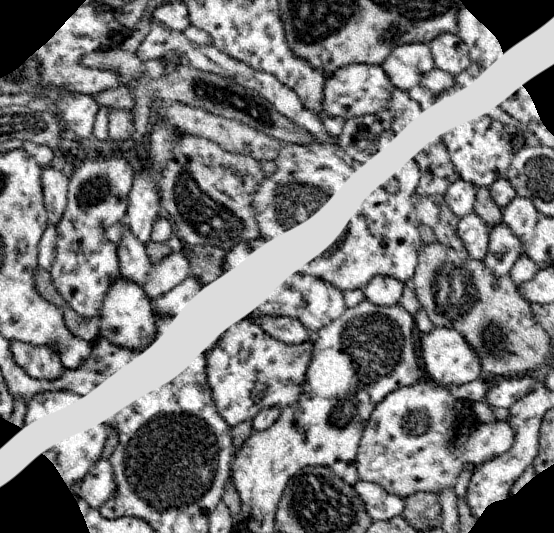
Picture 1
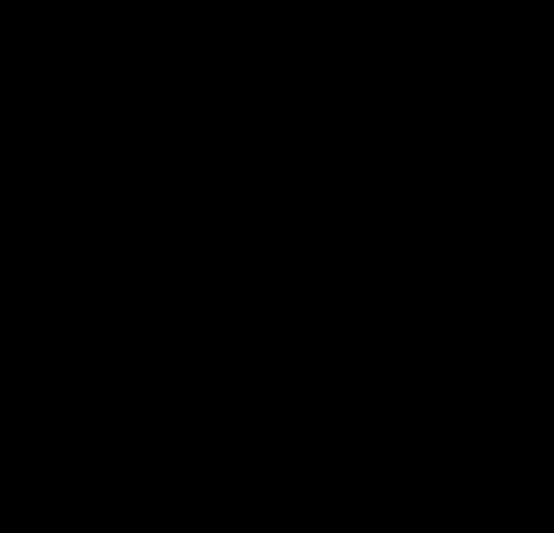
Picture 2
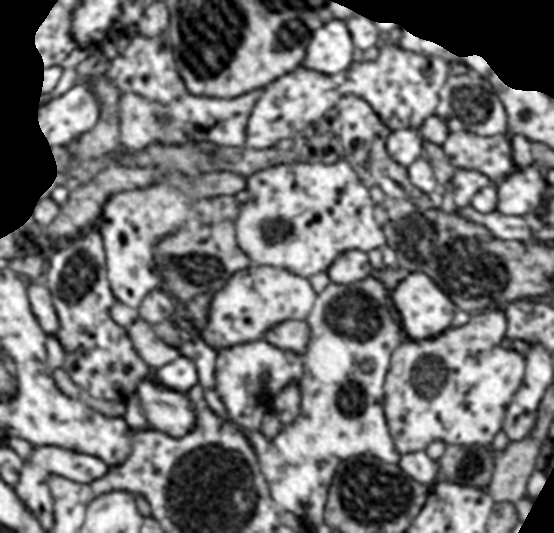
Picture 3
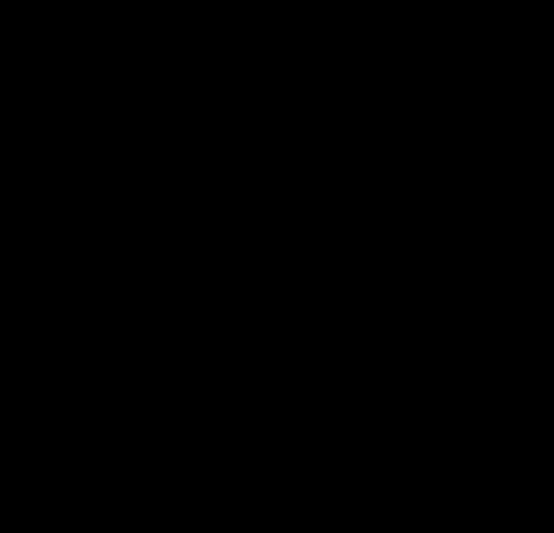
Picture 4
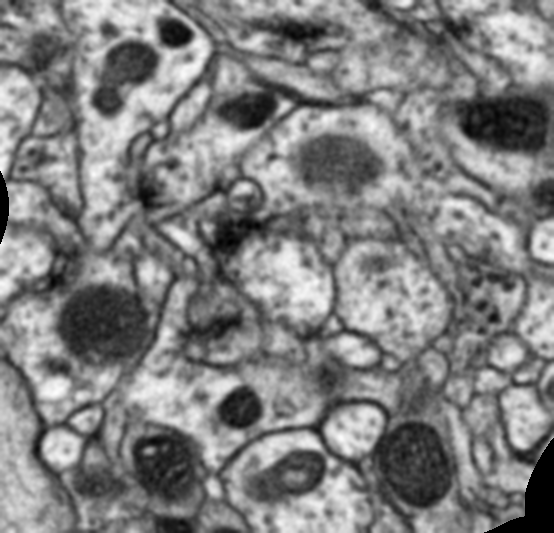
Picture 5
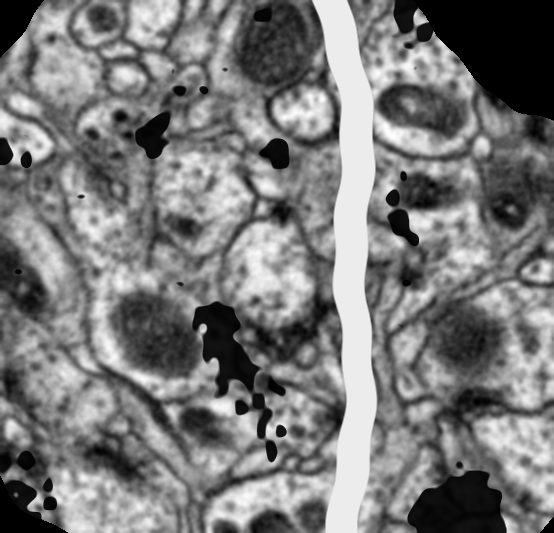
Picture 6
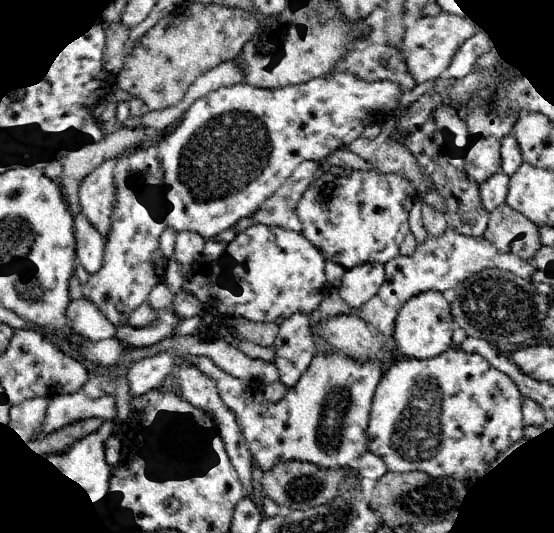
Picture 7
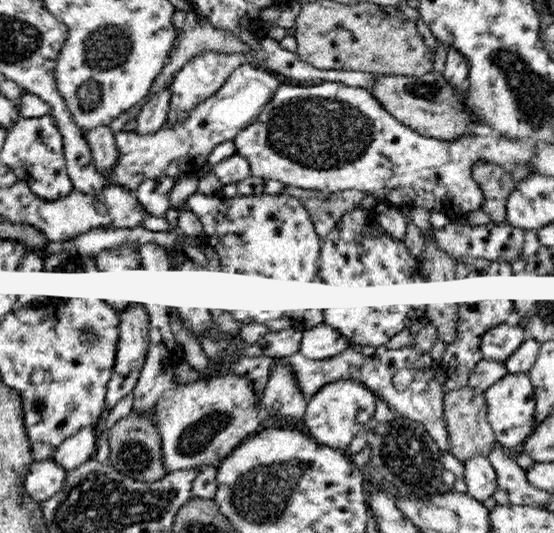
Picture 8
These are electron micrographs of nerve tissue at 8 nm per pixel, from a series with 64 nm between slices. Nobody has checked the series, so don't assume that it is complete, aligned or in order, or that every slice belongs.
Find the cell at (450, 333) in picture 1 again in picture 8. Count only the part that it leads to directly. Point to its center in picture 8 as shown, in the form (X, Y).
(335, 415)

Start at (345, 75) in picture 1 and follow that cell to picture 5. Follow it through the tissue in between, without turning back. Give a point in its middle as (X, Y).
(353, 156)

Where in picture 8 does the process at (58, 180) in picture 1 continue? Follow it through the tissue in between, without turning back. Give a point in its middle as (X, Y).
(153, 116)

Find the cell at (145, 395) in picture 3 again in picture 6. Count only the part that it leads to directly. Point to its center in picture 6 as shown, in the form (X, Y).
(405, 344)

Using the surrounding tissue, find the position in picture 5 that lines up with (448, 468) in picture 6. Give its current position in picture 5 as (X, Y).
(50, 204)

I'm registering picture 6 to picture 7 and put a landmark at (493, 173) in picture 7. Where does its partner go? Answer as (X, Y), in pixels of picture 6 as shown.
(137, 63)

